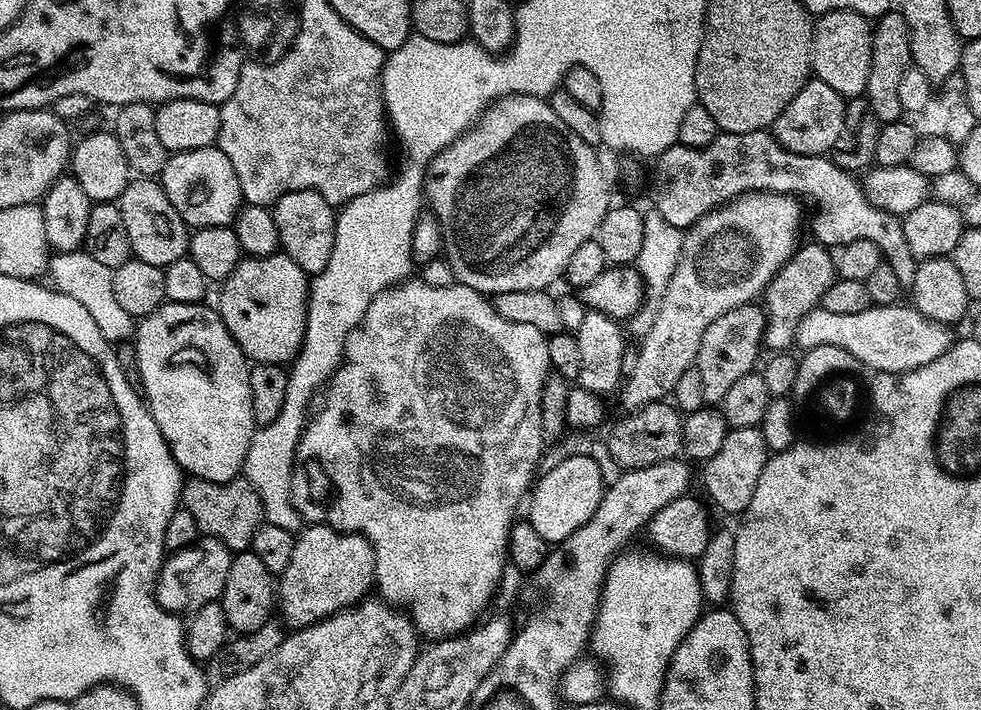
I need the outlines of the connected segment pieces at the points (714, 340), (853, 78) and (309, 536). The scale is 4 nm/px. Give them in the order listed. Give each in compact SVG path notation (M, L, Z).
M753 302L722 314L722 318L714 318L714 322L706 326L694 365L702 378L705 405L719 405L720 400L726 398L726 393L734 387L734 382L757 367L756 355L762 352L765 323L766 313L763 307Z
M825 12L815 21L812 30L812 72L815 79L826 82L834 91L845 98L851 98L868 87L868 75L872 69L873 25L869 17L857 12Z
M308 524L296 536L290 564L278 576L279 615L281 612L283 623L292 624L293 629L307 628L359 604L371 593L368 591L373 591L375 578L374 550L366 537L356 532L339 532L328 524Z

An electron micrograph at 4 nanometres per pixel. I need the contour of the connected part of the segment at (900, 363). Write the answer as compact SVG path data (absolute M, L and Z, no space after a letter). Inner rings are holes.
M897 302L870 306L866 310L858 310L858 314L830 314L830 310L826 310L823 306L817 306L804 315L802 322L798 322L795 347L807 350L814 346L839 346L841 350L850 350L850 354L854 354L854 358L858 358L858 362L865 369L872 368L871 370L876 372L918 370L922 366L934 362L934 358L938 358L946 349L952 347L954 336L948 333L950 328L947 323L929 319L913 306L903 308L902 305L903 303Z

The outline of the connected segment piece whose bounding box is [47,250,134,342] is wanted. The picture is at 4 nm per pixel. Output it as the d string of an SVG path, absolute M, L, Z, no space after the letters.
M83 250L55 253L48 261L47 275L52 276L51 287L57 292L76 299L80 305L98 322L98 330L109 342L128 342L134 336L134 318L114 302L113 269L102 266L95 258Z

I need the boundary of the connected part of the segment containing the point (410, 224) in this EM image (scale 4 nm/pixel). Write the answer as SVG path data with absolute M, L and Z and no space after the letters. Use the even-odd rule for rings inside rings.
M412 164L405 172L400 172L392 179L375 188L373 192L362 194L349 200L336 214L334 230L334 250L330 250L330 262L321 272L311 277L308 289L308 317L306 330L300 352L291 361L286 386L286 402L282 402L282 414L274 418L274 422L257 427L250 438L250 450L246 450L246 458L242 469L243 479L254 486L258 498L262 502L264 520L274 526L282 526L282 530L295 533L301 527L299 510L292 505L292 468L296 464L296 447L300 436L304 433L304 425L310 419L308 403L312 395L319 393L331 380L333 372L340 367L344 358L344 343L350 333L362 322L370 302L382 291L401 283L413 275L414 261L412 258L412 235L416 225L416 217L422 211L422 189L424 176L422 168Z

